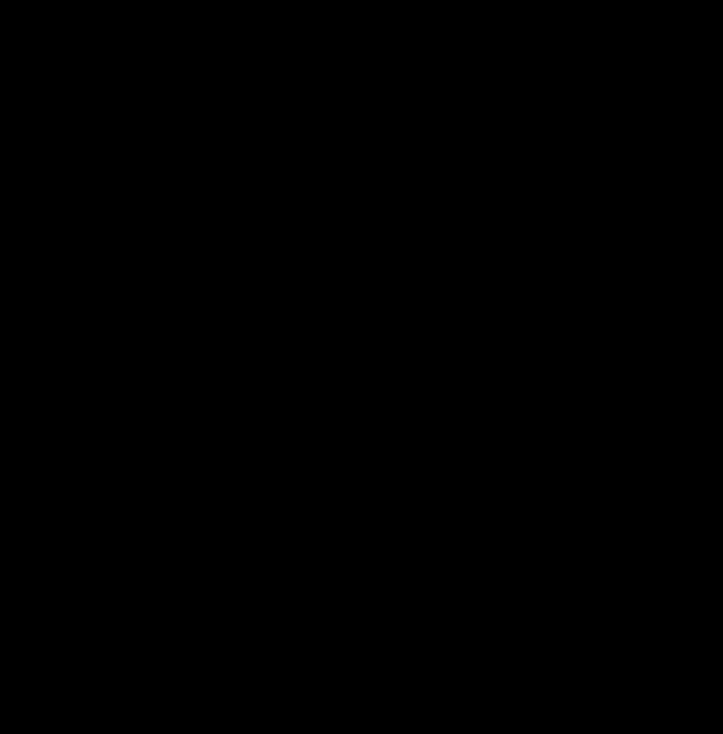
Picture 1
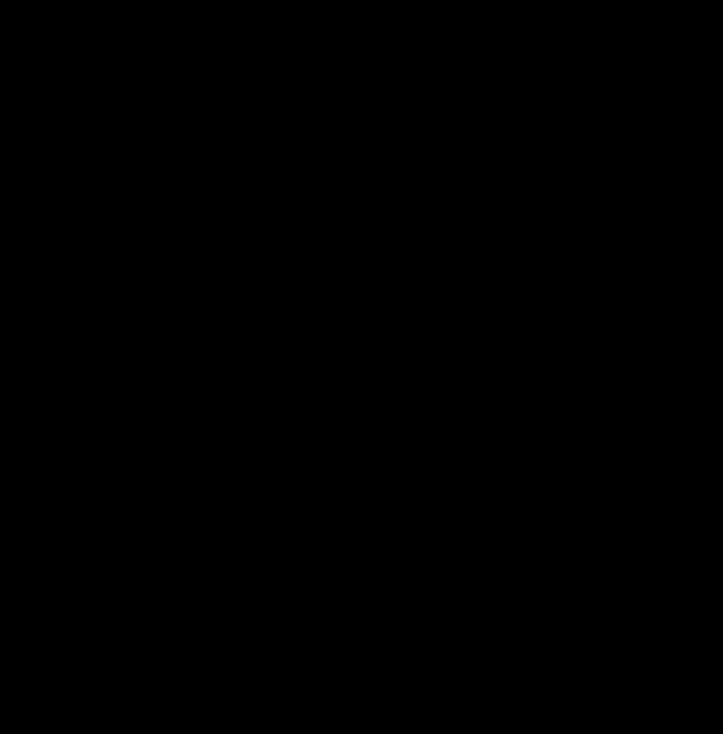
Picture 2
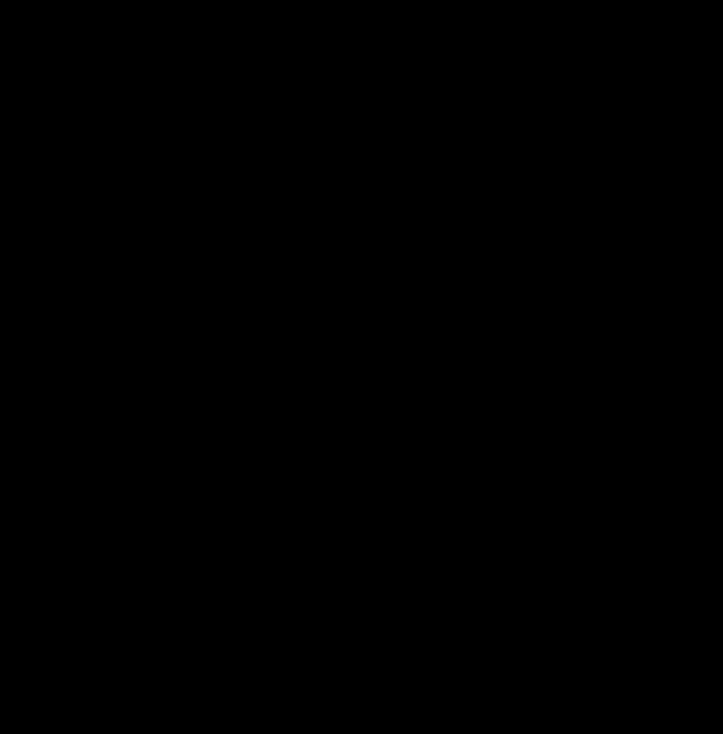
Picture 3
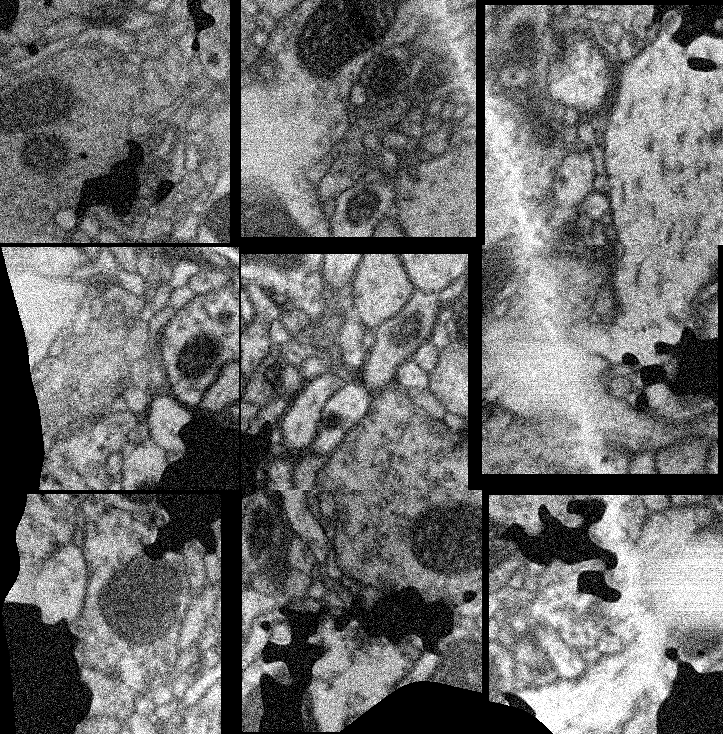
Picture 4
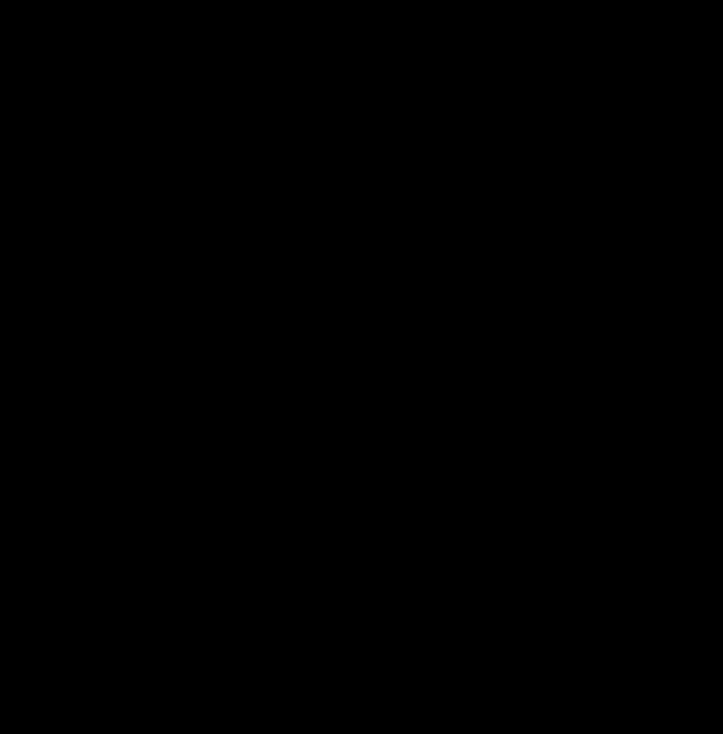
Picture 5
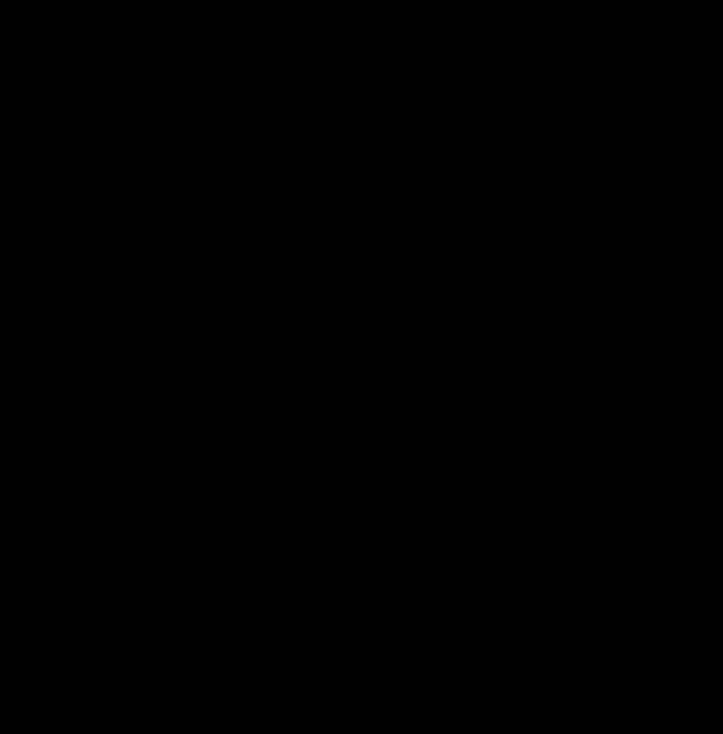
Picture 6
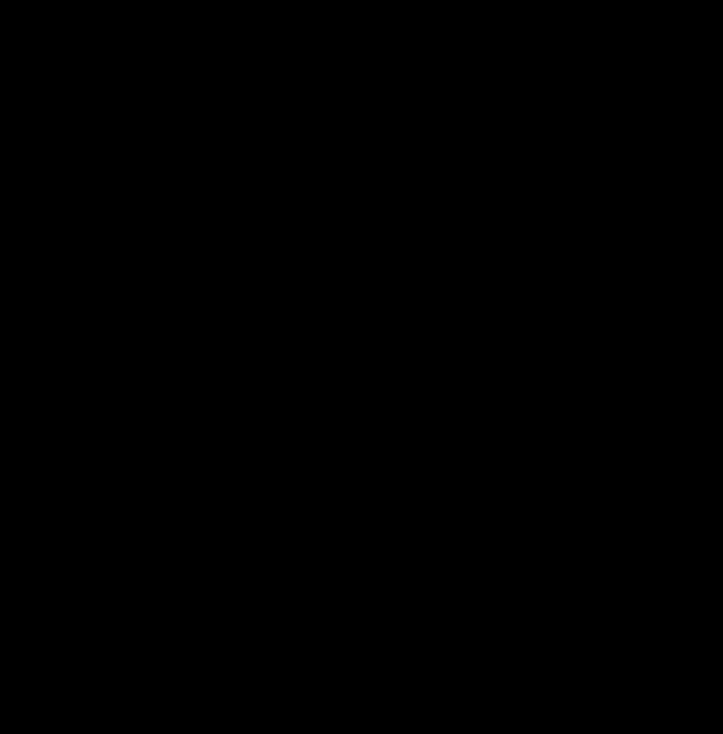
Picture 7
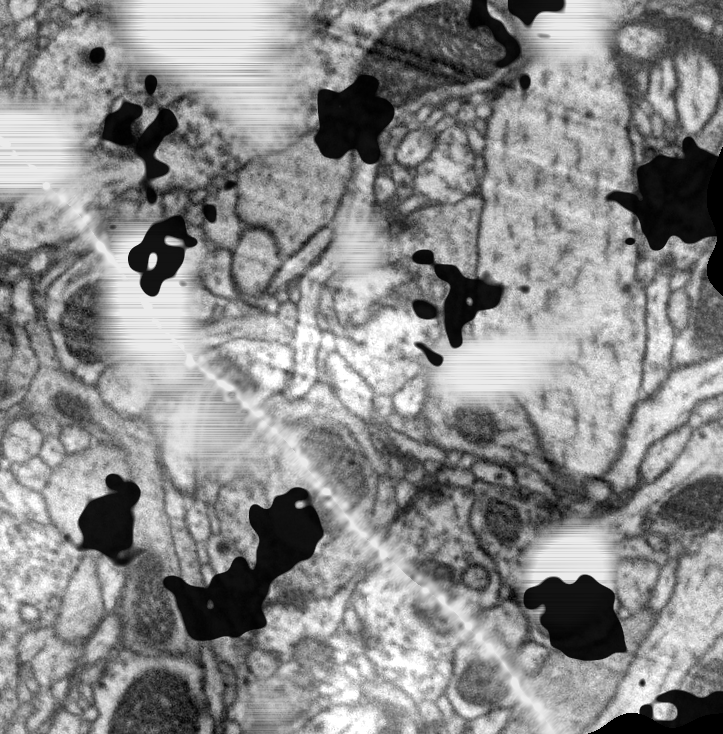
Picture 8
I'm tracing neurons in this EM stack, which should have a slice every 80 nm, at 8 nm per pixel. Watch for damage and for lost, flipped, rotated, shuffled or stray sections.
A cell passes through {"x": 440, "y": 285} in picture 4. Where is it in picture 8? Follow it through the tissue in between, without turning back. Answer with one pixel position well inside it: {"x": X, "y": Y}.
{"x": 292, "y": 194}

